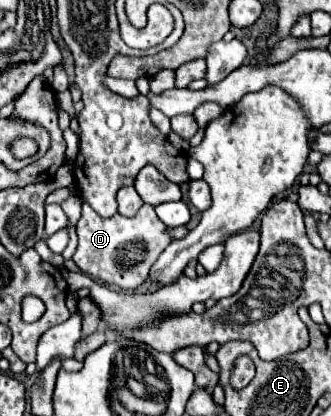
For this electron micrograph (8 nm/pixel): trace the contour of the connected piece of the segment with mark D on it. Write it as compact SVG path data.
M82 202L82 216L78 220L78 248L72 260L84 274L100 278L100 282L108 286L136 290L148 278L152 264L170 242L172 238L166 234L166 226L160 222L152 206L142 206L132 218L122 214L100 218L88 206L88 202Z

